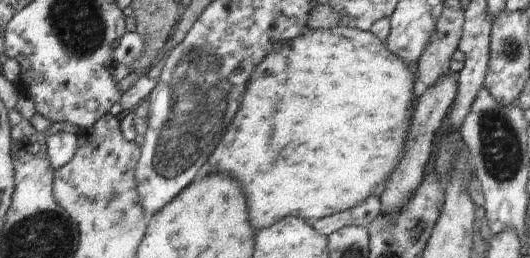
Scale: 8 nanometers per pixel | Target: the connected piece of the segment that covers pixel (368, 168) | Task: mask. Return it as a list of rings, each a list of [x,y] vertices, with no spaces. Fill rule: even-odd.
[[[339,25],[332,29],[311,29],[303,36],[298,36],[287,41],[279,52],[266,56],[261,64],[258,64],[251,75],[245,94],[242,96],[238,111],[233,117],[233,122],[226,128],[221,142],[209,157],[204,173],[227,172],[235,180],[243,182],[243,192],[249,206],[249,220],[254,230],[262,229],[285,217],[297,217],[300,219],[320,219],[335,213],[345,212],[363,204],[374,193],[374,189],[384,186],[385,182],[396,171],[396,166],[401,162],[406,151],[406,140],[412,124],[412,104],[414,92],[418,86],[414,80],[408,64],[394,55],[384,40],[377,38],[371,31],[362,31],[356,28]]]

